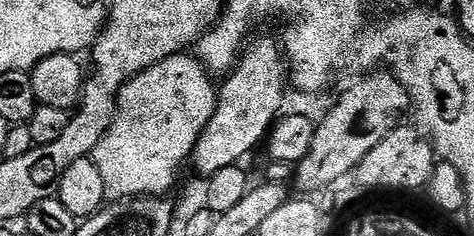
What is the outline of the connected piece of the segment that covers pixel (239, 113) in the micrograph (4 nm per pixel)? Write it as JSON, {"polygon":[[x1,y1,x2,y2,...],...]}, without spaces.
{"polygon":[[251,37,238,65,223,81,227,82,217,87,216,112,212,112,212,120,208,120,200,140,194,145,192,163,195,175,207,179,220,172,220,168,239,165,243,161,241,158,248,157,257,146,259,149,265,143,270,127,283,113,286,86,288,90,288,63,283,47,275,39,274,42,270,38]]}

